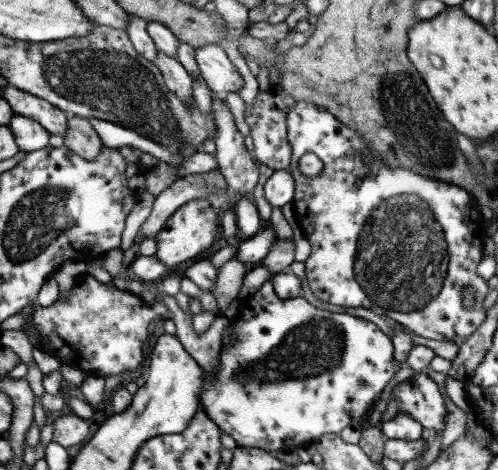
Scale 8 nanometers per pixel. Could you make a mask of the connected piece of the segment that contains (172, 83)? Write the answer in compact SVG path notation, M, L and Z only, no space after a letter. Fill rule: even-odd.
M162 50L156 52L156 58L154 58L154 64L160 69L166 86L170 92L174 92L180 102L184 102L188 106L188 102L192 102L192 79L184 66L174 58L174 56L166 56Z

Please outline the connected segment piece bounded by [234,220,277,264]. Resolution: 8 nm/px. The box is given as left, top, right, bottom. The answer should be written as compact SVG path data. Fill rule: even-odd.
M268 220L263 224L259 233L256 232L254 236L248 237L248 239L240 243L234 257L236 260L240 260L242 264L262 262L270 247L272 247L272 243L276 241L276 237L273 223Z

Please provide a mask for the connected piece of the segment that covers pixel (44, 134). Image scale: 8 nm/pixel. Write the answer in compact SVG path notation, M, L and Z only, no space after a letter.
M15 113L10 119L9 128L12 130L18 149L24 153L36 152L49 146L51 135L34 119Z

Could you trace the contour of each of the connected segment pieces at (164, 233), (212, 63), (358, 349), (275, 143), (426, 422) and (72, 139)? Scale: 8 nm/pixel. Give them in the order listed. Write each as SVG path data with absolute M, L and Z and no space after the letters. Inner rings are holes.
M206 199L192 200L180 206L156 233L154 239L158 251L155 256L170 268L174 264L180 264L210 248L216 232L218 232L218 218L213 212L211 204Z
M208 44L194 50L201 76L214 93L225 96L242 90L244 80L222 46Z
M269 279L250 296L241 299L237 306L240 308L240 314L238 312L238 316L231 317L234 328L238 332L236 333L236 343L232 347L221 347L218 356L220 363L214 370L214 377L210 381L208 375L205 376L204 374L204 383L202 383L202 389L200 389L201 410L212 422L218 425L220 430L226 432L228 436L232 436L238 447L256 447L273 453L279 450L298 451L298 448L304 448L308 444L316 444L318 438L324 436L324 434L332 432L332 434L340 435L340 432L348 426L354 428L354 430L363 430L362 425L367 413L376 404L376 400L382 394L384 387L396 376L399 368L402 368L402 363L395 359L395 348L388 335L382 332L375 323L363 318L348 313L336 313L317 308L304 299L302 294L297 297L282 299L276 295L273 282Z
M280 80L278 83L270 83L269 86L268 90L258 88L256 101L253 105L248 105L245 102L244 117L246 124L250 127L250 136L254 141L254 152L258 161L268 168L274 169L275 172L284 172L291 164L291 147L287 140L287 130L288 111L292 108L287 107L284 103L286 90L282 88Z
M425 370L414 373L406 386L397 388L397 399L400 401L398 415L407 415L434 432L446 428L446 400Z
M69 115L66 132L64 143L71 152L86 161L92 161L93 158L99 157L104 145L89 119Z

